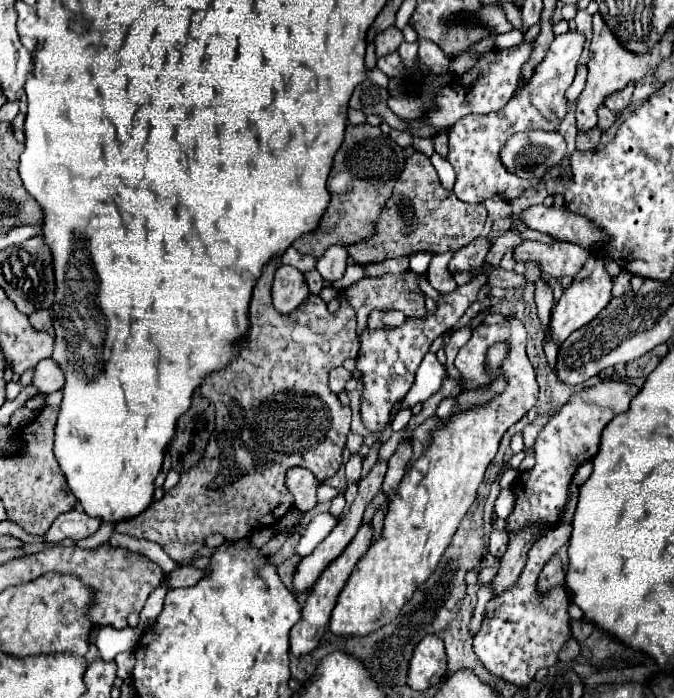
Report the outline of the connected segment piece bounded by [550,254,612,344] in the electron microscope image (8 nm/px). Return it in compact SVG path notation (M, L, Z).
M590 254L588 260L584 262L582 270L578 272L578 276L574 276L572 284L568 288L564 288L564 294L560 296L560 300L556 302L554 310L552 310L552 322L550 322L550 338L554 342L564 342L570 332L574 332L576 328L582 328L582 324L590 322L594 316L598 316L598 312L602 308L606 308L606 304L610 302L612 294L612 278L608 276L608 272L604 270L604 260Z

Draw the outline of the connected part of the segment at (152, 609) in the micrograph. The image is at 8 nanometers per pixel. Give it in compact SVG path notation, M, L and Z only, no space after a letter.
M162 584L158 590L152 590L150 592L150 596L148 596L148 600L146 600L146 606L142 608L142 612L140 612L140 628L142 630L146 630L148 626L152 626L154 622L156 622L156 618L158 618L158 614L162 612L162 606L164 606L164 596L166 596L166 586Z

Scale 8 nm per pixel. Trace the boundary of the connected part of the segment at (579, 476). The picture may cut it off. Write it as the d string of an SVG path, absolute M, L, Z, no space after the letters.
M588 460L588 462L585 462L578 468L576 471L576 474L573 478L573 483L582 485L590 476L593 470L593 464L591 460Z

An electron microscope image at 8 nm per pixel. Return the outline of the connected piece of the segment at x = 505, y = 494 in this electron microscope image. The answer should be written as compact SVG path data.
M504 488L494 504L494 512L498 514L498 518L508 518L512 510L514 510L514 492L510 488Z

